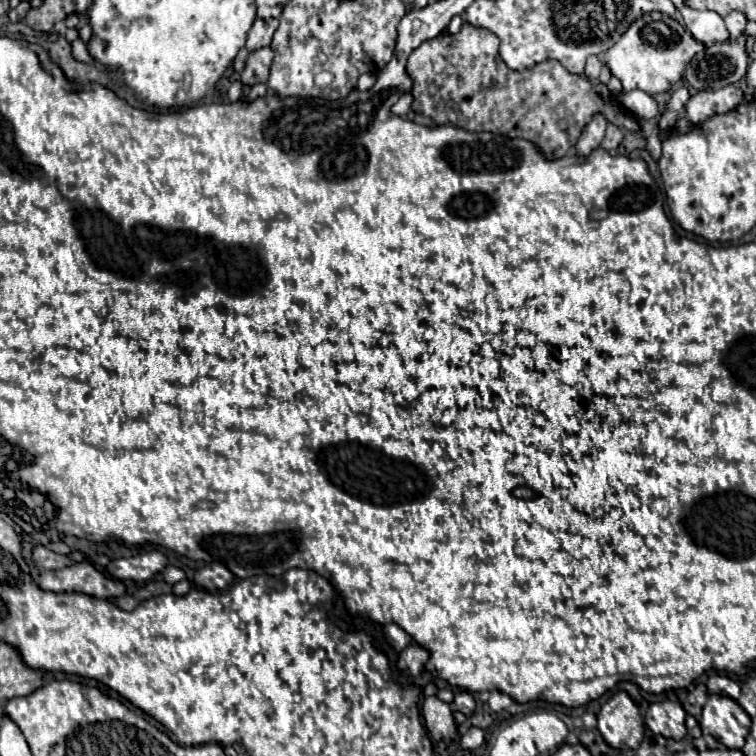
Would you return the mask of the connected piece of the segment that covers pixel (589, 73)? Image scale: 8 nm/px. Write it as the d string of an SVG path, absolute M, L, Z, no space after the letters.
M589 56L587 58L587 66L585 66L585 76L589 80L597 80L599 78L599 70L601 70L601 60L597 56Z

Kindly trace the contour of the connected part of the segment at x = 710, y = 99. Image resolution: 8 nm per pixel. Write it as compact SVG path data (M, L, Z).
M725 86L721 90L701 90L685 104L685 116L693 124L703 124L711 116L725 114L741 104L743 92L737 86Z

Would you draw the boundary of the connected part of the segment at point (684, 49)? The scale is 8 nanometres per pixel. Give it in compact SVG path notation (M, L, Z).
M647 12L627 28L627 32L601 56L601 60L611 74L621 80L623 92L643 90L647 94L661 94L673 90L681 82L687 62L697 52L699 44L687 28L663 12Z

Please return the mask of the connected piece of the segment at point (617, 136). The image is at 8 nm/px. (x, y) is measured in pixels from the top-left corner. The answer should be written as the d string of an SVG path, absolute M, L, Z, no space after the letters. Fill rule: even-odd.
M609 124L607 134L605 134L603 142L601 142L601 148L603 150L615 150L621 144L621 140L623 140L623 130L617 128L615 124Z

